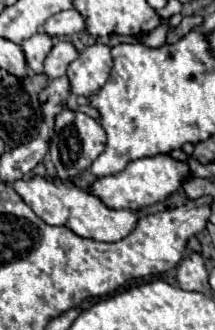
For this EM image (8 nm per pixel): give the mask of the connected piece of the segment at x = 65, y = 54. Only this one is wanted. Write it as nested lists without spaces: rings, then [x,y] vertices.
[[[58,42],[54,44],[54,48],[44,60],[44,74],[48,78],[60,78],[66,74],[68,64],[76,58],[78,58],[78,52],[70,42]]]

